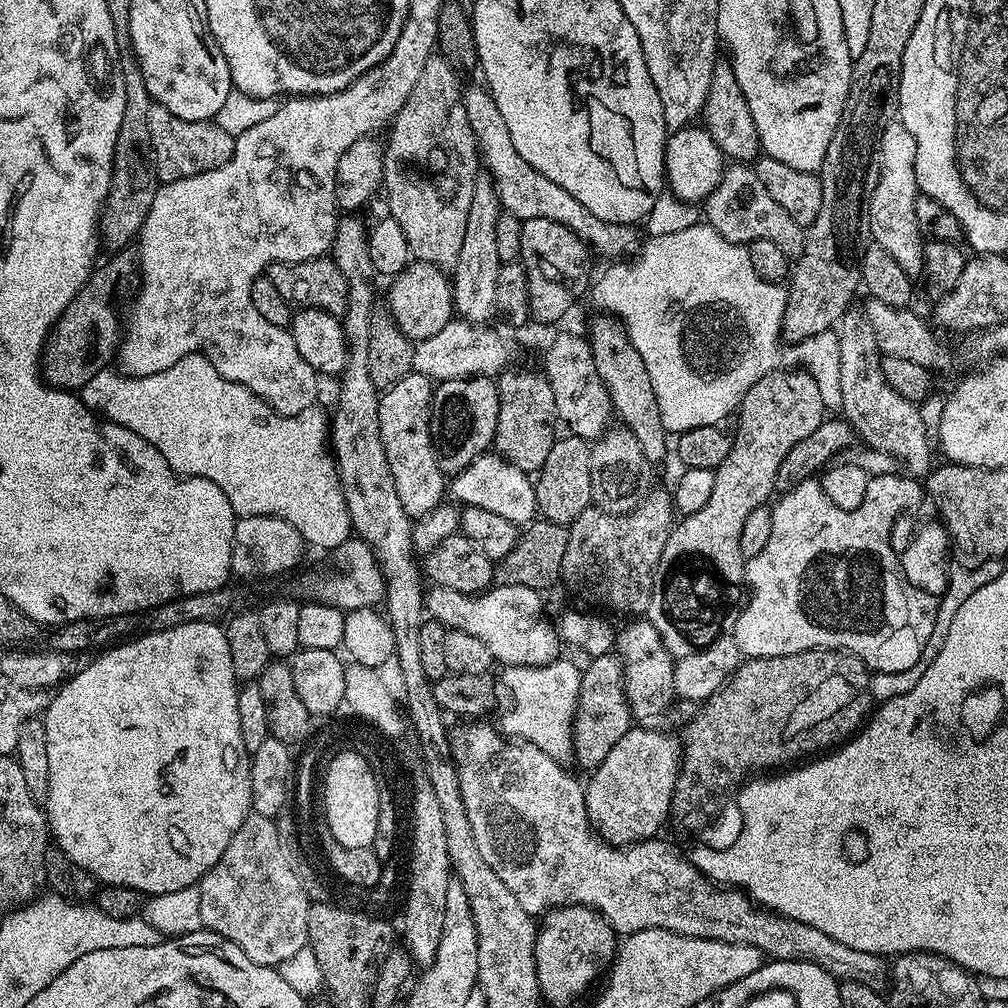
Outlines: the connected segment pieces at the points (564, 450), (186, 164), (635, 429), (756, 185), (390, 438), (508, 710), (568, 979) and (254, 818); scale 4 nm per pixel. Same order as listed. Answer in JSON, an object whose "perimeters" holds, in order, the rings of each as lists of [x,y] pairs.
{"perimeters":[[[[571,434],[561,435],[550,446],[550,455],[546,457],[546,462],[540,467],[538,475],[535,477],[536,486],[536,511],[543,519],[571,526],[593,503],[594,489],[590,478],[590,454],[592,444],[583,440],[581,436]]],[[[153,102],[146,114],[146,122],[150,129],[152,167],[156,170],[157,181],[181,180],[194,174],[206,174],[206,170],[214,170],[230,162],[234,154],[236,137],[226,134],[222,126],[211,120],[183,120],[170,114],[166,106]]],[[[615,319],[600,320],[590,331],[590,343],[594,354],[594,366],[598,366],[598,375],[610,394],[612,411],[619,423],[628,428],[638,438],[642,454],[646,454],[648,463],[656,466],[664,455],[670,452],[670,436],[664,431],[662,418],[658,414],[658,398],[654,398],[654,386],[650,374],[646,374],[646,362],[634,350],[624,325]]],[[[736,162],[725,167],[718,186],[714,186],[708,199],[703,201],[702,208],[706,223],[730,242],[747,246],[755,240],[765,240],[774,242],[774,246],[782,246],[782,254],[789,258],[802,254],[805,229],[794,222],[794,218],[790,218],[790,214],[786,214],[786,210],[782,210],[782,206],[778,206],[774,198],[770,198],[766,186],[758,182],[755,167],[747,163]]],[[[417,372],[412,373],[402,382],[380,392],[378,402],[378,430],[382,434],[382,450],[386,450],[386,462],[390,462],[390,474],[394,478],[394,490],[398,490],[398,502],[409,518],[419,518],[430,514],[445,499],[446,473],[440,469],[440,460],[436,457],[436,448],[432,445],[430,422],[432,421],[433,380]]],[[[565,658],[550,662],[545,668],[510,668],[498,676],[498,684],[504,687],[498,700],[508,704],[500,716],[498,727],[505,737],[519,738],[525,744],[542,749],[550,758],[561,762],[573,759],[572,723],[576,720],[576,707],[580,697],[581,669],[575,668]]],[[[566,904],[544,913],[536,933],[536,973],[541,997],[547,1003],[548,1000],[552,1004],[570,1003],[609,971],[617,951],[618,933],[593,908]]],[[[250,814],[238,826],[234,838],[230,838],[230,846],[218,858],[216,865],[205,874],[199,882],[202,898],[202,922],[209,932],[216,932],[222,938],[234,942],[250,962],[261,964],[267,968],[276,968],[288,958],[298,954],[308,942],[308,905],[310,903],[309,889],[304,889],[300,881],[297,865],[288,867],[284,860],[282,848],[285,838],[280,837],[276,829],[277,821],[270,816]]]]}

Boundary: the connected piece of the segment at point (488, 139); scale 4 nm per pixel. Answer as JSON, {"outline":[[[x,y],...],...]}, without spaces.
{"outline":[[[465,87],[463,89],[462,95],[466,106],[466,118],[470,118],[472,132],[476,135],[478,148],[482,153],[483,167],[484,164],[488,167],[486,169],[487,175],[490,177],[492,185],[496,187],[496,193],[500,195],[501,209],[509,216],[517,216],[521,222],[530,218],[550,218],[550,222],[558,222],[562,226],[574,230],[574,234],[578,234],[578,238],[582,238],[582,242],[586,242],[597,257],[631,257],[638,248],[638,239],[636,240],[637,229],[630,224],[602,222],[602,218],[594,218],[594,214],[590,214],[590,210],[586,210],[586,206],[582,206],[582,202],[578,202],[578,198],[573,198],[567,190],[562,190],[562,186],[558,186],[558,182],[550,182],[550,178],[546,178],[546,174],[538,174],[538,170],[534,170],[534,166],[530,166],[530,162],[526,162],[526,158],[522,158],[522,154],[518,154],[518,150],[514,150],[514,141],[510,139],[510,130],[506,130],[506,121],[503,120],[502,113],[499,112],[494,98],[488,93],[487,87],[479,87]]]}

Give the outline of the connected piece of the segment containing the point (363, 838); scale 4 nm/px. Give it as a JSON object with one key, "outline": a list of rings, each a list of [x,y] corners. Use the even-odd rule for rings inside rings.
{"outline":[[[334,756],[333,760],[329,762],[329,766],[325,770],[322,779],[322,809],[325,822],[328,824],[331,834],[333,834],[334,838],[336,838],[342,846],[371,848],[372,843],[374,842],[374,833],[378,831],[379,786],[378,782],[375,781],[374,770],[371,769],[370,764],[364,764],[364,760],[360,760],[360,756]]]}

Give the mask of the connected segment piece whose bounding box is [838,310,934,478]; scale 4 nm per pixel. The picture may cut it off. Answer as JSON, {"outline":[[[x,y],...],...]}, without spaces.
{"outline":[[[849,310],[844,313],[843,320],[840,321],[838,325],[838,335],[840,338],[840,385],[842,386],[842,402],[840,403],[839,411],[842,413],[843,419],[847,420],[848,425],[852,427],[853,433],[857,437],[860,436],[867,447],[878,450],[879,452],[885,452],[893,456],[903,468],[903,471],[907,475],[913,478],[924,478],[927,477],[928,473],[932,471],[934,467],[934,461],[932,461],[932,446],[934,450],[934,444],[928,441],[928,436],[930,436],[930,429],[924,425],[924,419],[920,413],[917,401],[907,400],[902,398],[902,394],[898,394],[898,390],[894,390],[894,386],[890,386],[890,382],[886,382],[886,374],[882,374],[882,353],[880,347],[878,346],[878,338],[874,338],[874,326],[870,326],[867,315],[863,311],[856,312],[857,310]]]}

